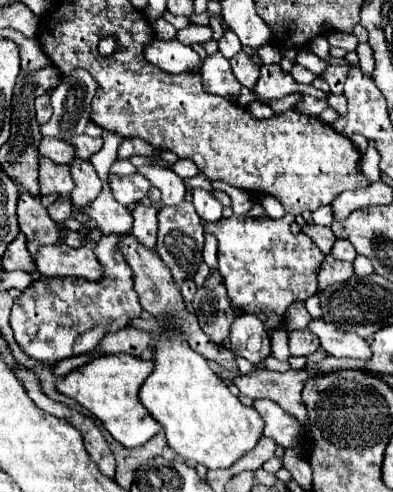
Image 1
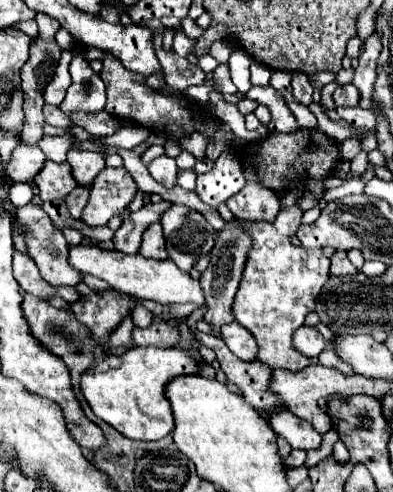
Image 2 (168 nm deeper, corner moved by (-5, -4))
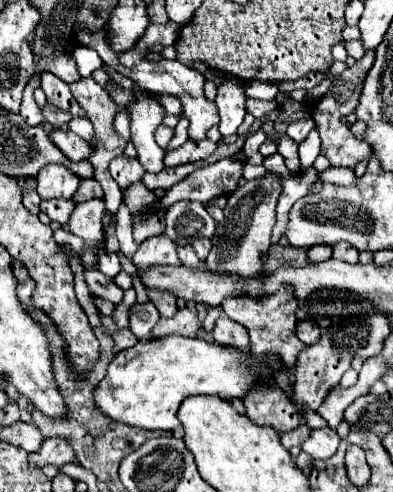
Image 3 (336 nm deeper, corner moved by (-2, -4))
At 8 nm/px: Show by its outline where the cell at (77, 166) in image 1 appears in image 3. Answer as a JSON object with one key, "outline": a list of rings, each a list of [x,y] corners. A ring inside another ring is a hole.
{"outline":[[[55,131],[51,135],[51,141],[65,153],[65,157],[69,157],[71,161],[83,161],[89,159],[93,155],[93,149],[87,141],[83,141],[81,137],[77,137],[71,131]]]}

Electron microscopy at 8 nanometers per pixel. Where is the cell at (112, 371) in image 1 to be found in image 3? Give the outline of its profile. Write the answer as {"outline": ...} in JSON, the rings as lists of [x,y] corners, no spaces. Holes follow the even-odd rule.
{"outline":[[[167,335],[159,339],[139,341],[137,345],[115,353],[107,367],[107,375],[93,389],[95,405],[111,421],[133,425],[139,429],[173,431],[179,427],[177,409],[191,393],[217,395],[221,399],[243,397],[249,387],[263,375],[283,369],[277,357],[255,359],[249,353],[223,347],[199,337]]]}

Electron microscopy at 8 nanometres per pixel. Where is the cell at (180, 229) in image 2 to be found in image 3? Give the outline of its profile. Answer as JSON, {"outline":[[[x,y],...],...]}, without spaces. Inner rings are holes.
{"outline":[[[179,201],[165,211],[165,235],[177,245],[189,245],[199,237],[213,237],[215,221],[201,203]]]}

